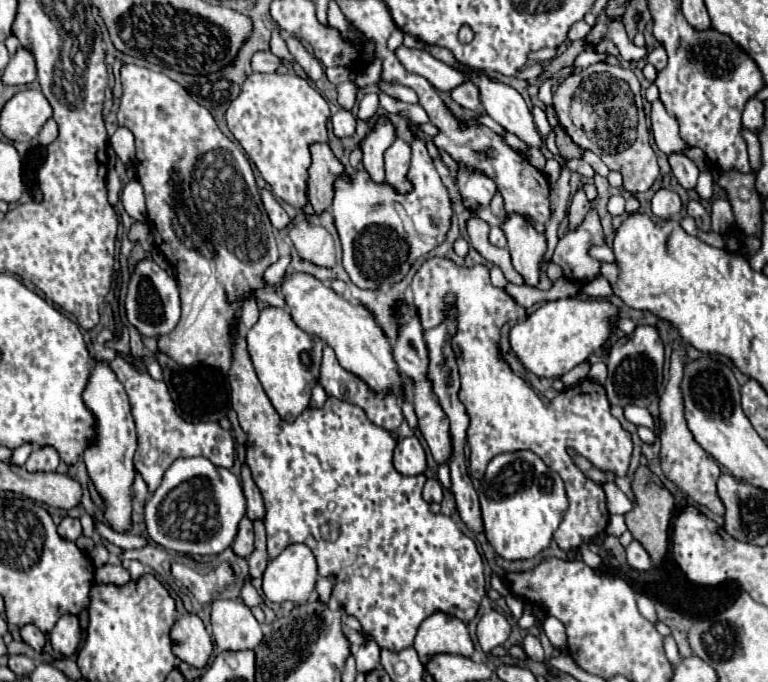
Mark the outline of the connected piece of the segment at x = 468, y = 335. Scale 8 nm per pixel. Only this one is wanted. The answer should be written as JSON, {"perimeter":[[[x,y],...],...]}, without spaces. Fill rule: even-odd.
{"perimeter":[[[435,257],[421,265],[411,283],[411,305],[415,307],[423,329],[431,329],[441,323],[445,313],[445,293],[457,295],[453,315],[459,321],[459,329],[453,337],[453,345],[457,345],[457,365],[461,375],[459,399],[463,405],[467,401],[467,413],[471,419],[471,425],[467,429],[467,441],[471,449],[469,475],[481,479],[485,475],[487,463],[499,453],[519,449],[537,453],[551,469],[561,475],[569,497],[569,509],[553,539],[563,551],[579,549],[583,543],[591,543],[593,537],[605,531],[609,521],[605,493],[595,481],[581,473],[581,469],[573,463],[569,449],[589,459],[597,469],[613,473],[615,477],[627,475],[633,451],[631,433],[627,433],[611,415],[611,405],[607,401],[603,385],[587,377],[579,381],[579,385],[557,393],[557,397],[545,405],[537,397],[537,393],[509,369],[509,365],[499,357],[497,349],[499,329],[507,321],[525,317],[527,311],[517,305],[505,289],[491,285],[489,271],[483,265],[457,267],[451,259]]]}

